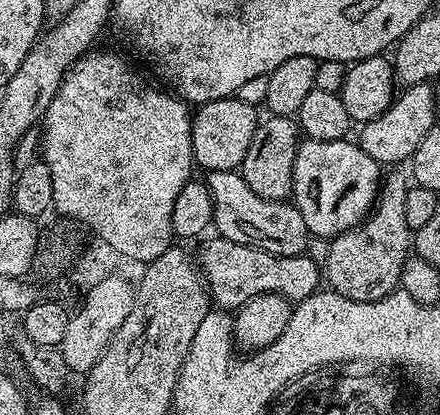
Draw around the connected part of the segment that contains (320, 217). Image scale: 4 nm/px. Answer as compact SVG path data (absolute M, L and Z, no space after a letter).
M345 137L338 141L314 141L305 138L294 157L291 198L296 204L302 221L306 221L309 236L317 239L333 240L350 229L359 227L372 214L382 186L382 167L375 163L370 153L363 151L359 142Z

